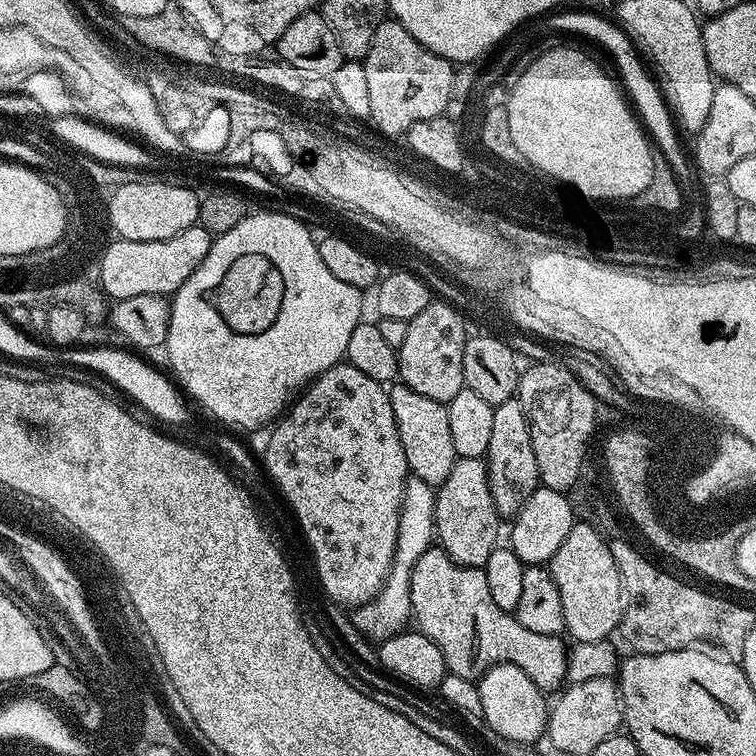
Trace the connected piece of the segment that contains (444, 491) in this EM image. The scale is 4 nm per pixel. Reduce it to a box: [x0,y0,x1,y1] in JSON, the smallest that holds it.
[435,458,502,568]

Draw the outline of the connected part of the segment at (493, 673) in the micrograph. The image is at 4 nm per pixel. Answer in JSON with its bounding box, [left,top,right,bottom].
[478,664,549,744]

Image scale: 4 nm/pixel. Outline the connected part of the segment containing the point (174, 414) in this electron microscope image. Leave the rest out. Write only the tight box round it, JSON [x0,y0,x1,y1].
[59,346,190,426]

